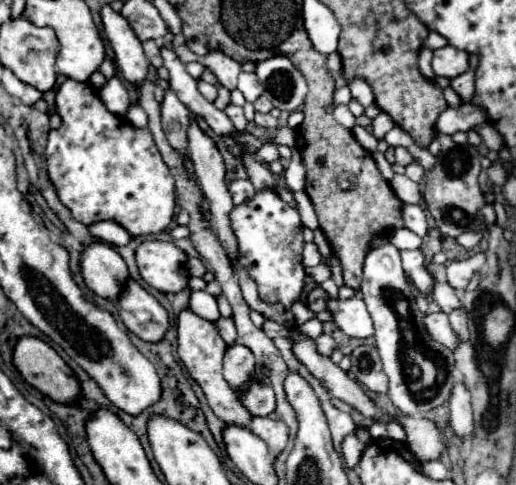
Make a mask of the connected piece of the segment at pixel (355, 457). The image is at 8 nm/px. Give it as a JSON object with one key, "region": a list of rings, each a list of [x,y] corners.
{"region":[[[349,434],[343,444],[341,444],[341,456],[347,464],[347,468],[355,468],[357,462],[361,460],[361,454],[365,450],[365,444],[355,436],[355,434]]]}

